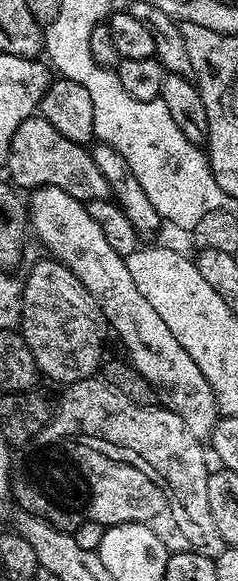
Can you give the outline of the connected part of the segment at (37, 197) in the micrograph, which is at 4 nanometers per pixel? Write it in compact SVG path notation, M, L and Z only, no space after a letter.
M36 187L30 195L29 227L33 235L51 250L48 252L54 258L73 272L77 281L81 281L83 288L97 301L108 328L114 334L116 331L120 341L127 346L126 358L135 366L137 373L145 377L145 381L153 384L162 406L177 413L196 437L210 436L221 412L209 381L205 381L205 373L197 369L197 361L185 353L181 341L169 333L157 309L141 297L129 274L126 258L117 254L113 245L105 241L105 233L101 233L97 221L89 217L87 204L77 197L69 197L65 189L56 187Z

